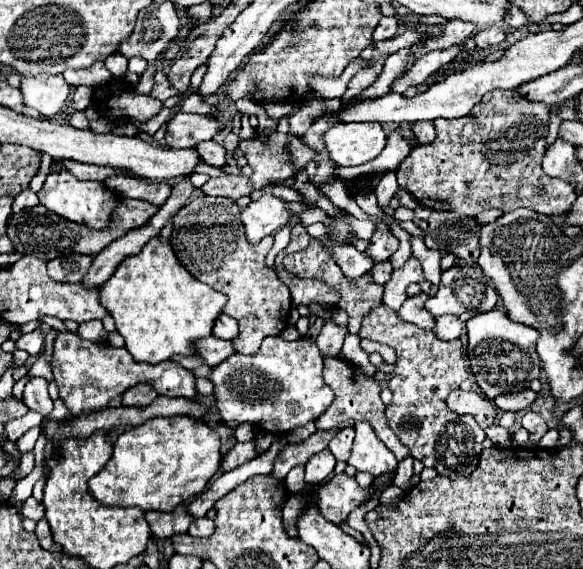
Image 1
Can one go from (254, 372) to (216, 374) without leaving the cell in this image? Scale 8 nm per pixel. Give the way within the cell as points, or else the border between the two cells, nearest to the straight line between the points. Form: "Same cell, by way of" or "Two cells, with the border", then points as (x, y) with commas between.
Same cell, by way of (235, 373)

